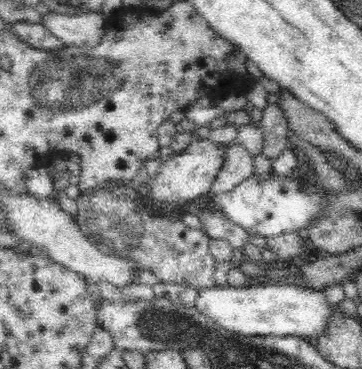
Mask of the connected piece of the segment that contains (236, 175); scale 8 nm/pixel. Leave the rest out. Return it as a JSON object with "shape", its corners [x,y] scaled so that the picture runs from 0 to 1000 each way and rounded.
{"shape":[[[652,377],[633,385],[622,401],[622,439],[613,439],[610,461],[586,493],[580,515],[633,518],[655,496],[671,493],[685,474],[699,472],[699,428]]]}

